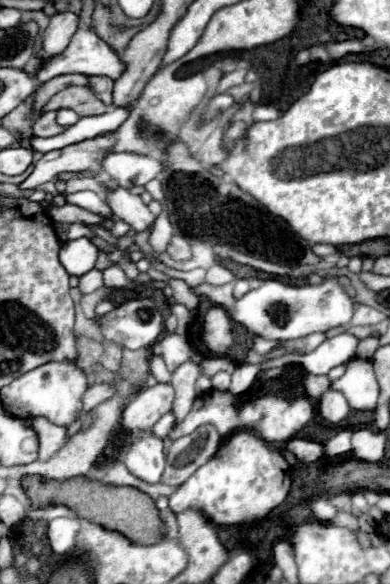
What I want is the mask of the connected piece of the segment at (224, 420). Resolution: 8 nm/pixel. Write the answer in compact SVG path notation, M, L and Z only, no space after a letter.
M210 389L208 393L200 395L194 401L192 411L186 415L184 421L176 423L167 437L172 441L182 436L194 432L196 427L200 427L202 423L212 423L218 425L220 435L228 437L228 433L238 429L236 423L236 403L238 403L238 395L230 393L230 391L216 391Z

